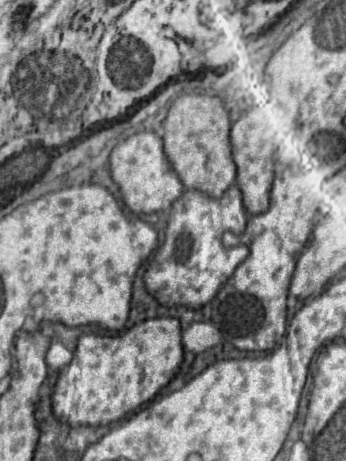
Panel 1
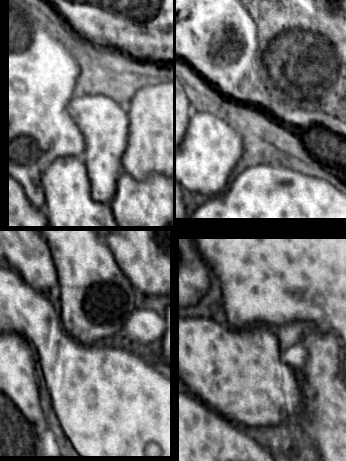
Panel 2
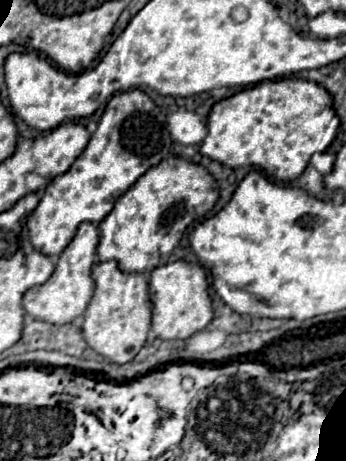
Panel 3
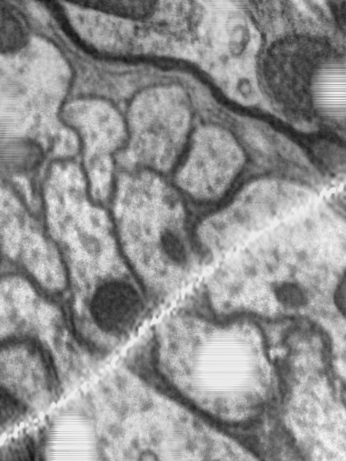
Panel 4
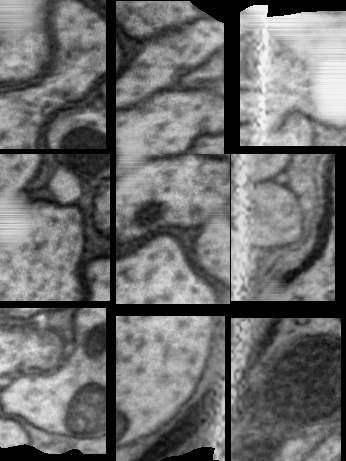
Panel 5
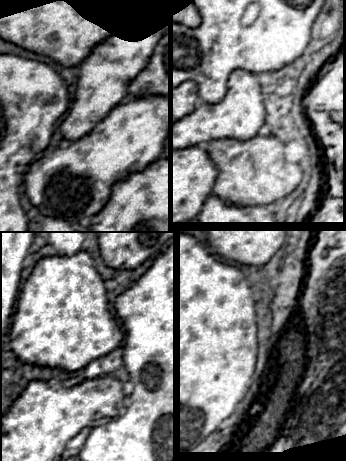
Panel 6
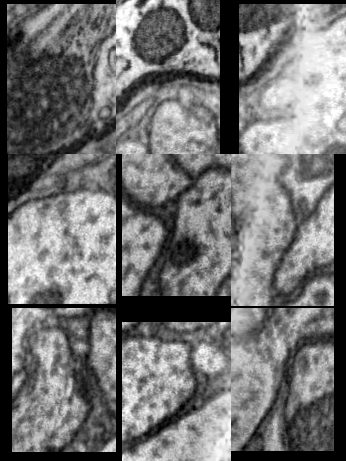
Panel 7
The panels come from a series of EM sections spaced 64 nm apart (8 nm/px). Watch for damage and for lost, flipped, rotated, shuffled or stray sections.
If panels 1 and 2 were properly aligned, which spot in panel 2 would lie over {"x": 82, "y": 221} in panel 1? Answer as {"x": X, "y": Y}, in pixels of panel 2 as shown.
{"x": 270, "y": 200}

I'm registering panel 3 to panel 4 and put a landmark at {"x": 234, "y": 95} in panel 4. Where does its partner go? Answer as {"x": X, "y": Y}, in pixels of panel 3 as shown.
{"x": 177, "y": 372}

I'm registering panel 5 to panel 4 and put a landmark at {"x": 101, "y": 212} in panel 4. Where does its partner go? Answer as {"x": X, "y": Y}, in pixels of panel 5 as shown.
{"x": 182, "y": 147}

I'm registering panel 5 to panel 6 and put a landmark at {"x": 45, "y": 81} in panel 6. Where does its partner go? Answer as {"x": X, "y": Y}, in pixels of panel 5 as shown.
{"x": 100, "y": 37}

